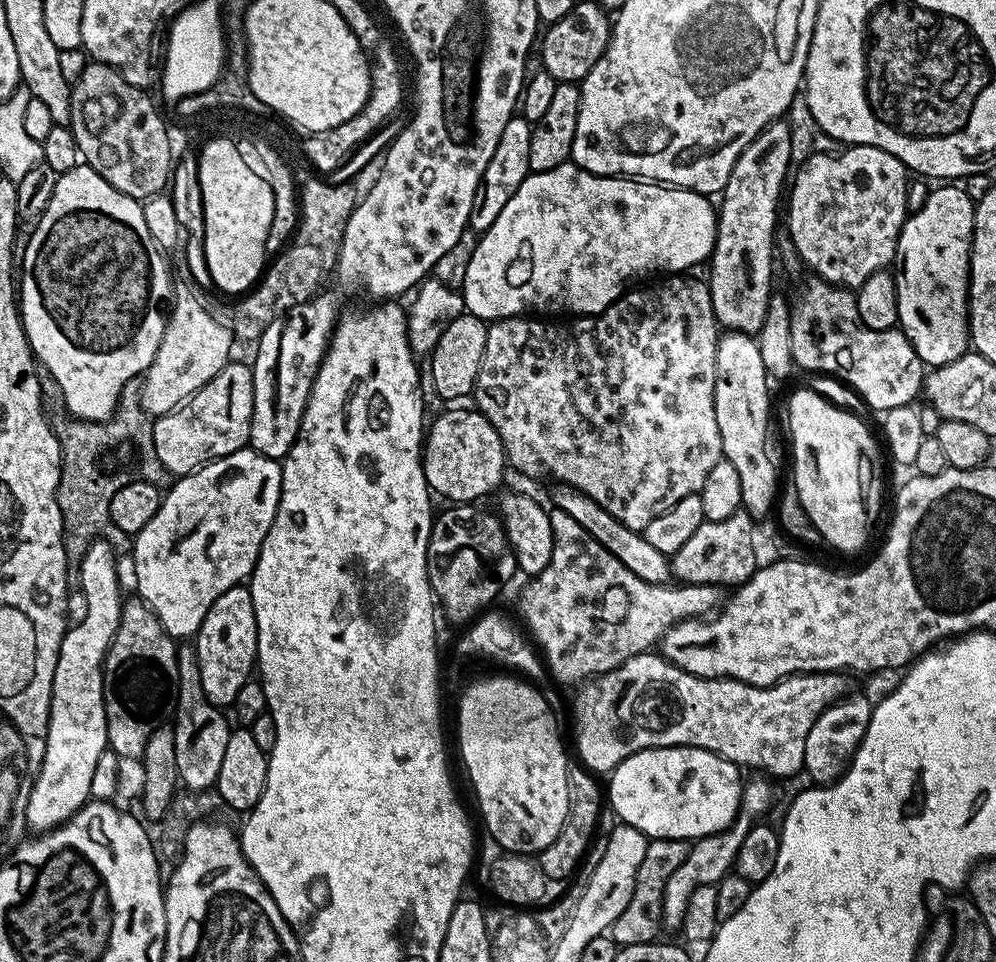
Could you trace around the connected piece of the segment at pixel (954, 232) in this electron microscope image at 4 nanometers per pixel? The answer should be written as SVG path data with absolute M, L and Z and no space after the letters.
M948 182L943 186L933 187L929 191L922 208L909 215L908 219L904 221L899 238L896 239L895 263L897 265L900 264L900 269L895 269L894 272L896 278L896 297L898 298L898 327L900 331L906 334L910 346L914 346L918 358L922 358L922 362L929 369L946 366L950 362L954 362L954 358L962 358L970 348L970 337L968 335L968 263L970 262L970 254L972 253L972 235L974 234L975 217L976 201L967 195L963 187Z

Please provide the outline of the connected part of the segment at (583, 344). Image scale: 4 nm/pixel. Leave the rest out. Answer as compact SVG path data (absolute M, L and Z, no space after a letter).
M672 274L661 284L656 284L653 288L636 288L625 291L623 296L619 296L616 301L611 304L605 312L599 312L596 316L577 316L569 319L569 324L547 324L544 318L529 318L528 316L511 316L505 320L493 320L488 324L488 333L486 334L485 353L482 354L481 368L478 370L477 380L474 389L475 407L487 418L494 426L494 430L498 430L498 438L502 438L502 446L504 447L504 455L507 463L512 464L520 472L525 472L528 476L536 476L539 472L545 472L548 476L553 476L556 482L569 488L574 488L584 496L594 498L594 502L598 502L598 506L602 506L610 514L614 514L614 518L618 518L618 522L622 522L626 526L630 526L635 532L643 533L646 526L650 526L650 522L654 522L654 518L658 518L658 514L666 514L666 510L670 510L674 506L674 502L680 501L687 496L695 496L701 490L706 482L706 477L710 474L712 467L717 464L723 457L722 450L722 434L718 430L718 418L714 418L714 378L716 377L716 342L718 339L718 325L716 315L714 314L714 306L710 298L710 290L707 283L703 279L687 280L689 277L684 274Z

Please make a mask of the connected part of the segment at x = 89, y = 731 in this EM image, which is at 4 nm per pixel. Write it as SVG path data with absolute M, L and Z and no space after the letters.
M98 539L88 547L82 562L78 565L80 584L78 590L86 598L86 618L75 621L65 632L62 646L58 650L58 666L54 666L54 686L50 702L50 718L46 734L46 752L42 758L40 773L36 775L34 786L24 815L27 827L35 833L43 834L60 827L69 820L80 807L88 803L92 791L90 782L94 782L94 766L98 758L109 751L108 731L106 730L106 706L104 705L104 659L122 618L124 600L120 596L120 576L116 573L117 553L112 551L106 541Z

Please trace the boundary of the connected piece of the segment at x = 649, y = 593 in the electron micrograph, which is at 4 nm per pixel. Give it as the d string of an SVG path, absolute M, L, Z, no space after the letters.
M552 508L548 513L554 534L554 554L550 566L542 574L531 577L528 585L520 592L520 616L523 627L530 633L551 679L560 684L583 685L597 676L606 674L622 662L634 658L640 652L655 649L672 625L683 620L707 617L721 607L721 589L714 584L685 584L672 588L668 584L647 584L626 570L606 546L602 546L593 536L586 534L570 514Z

